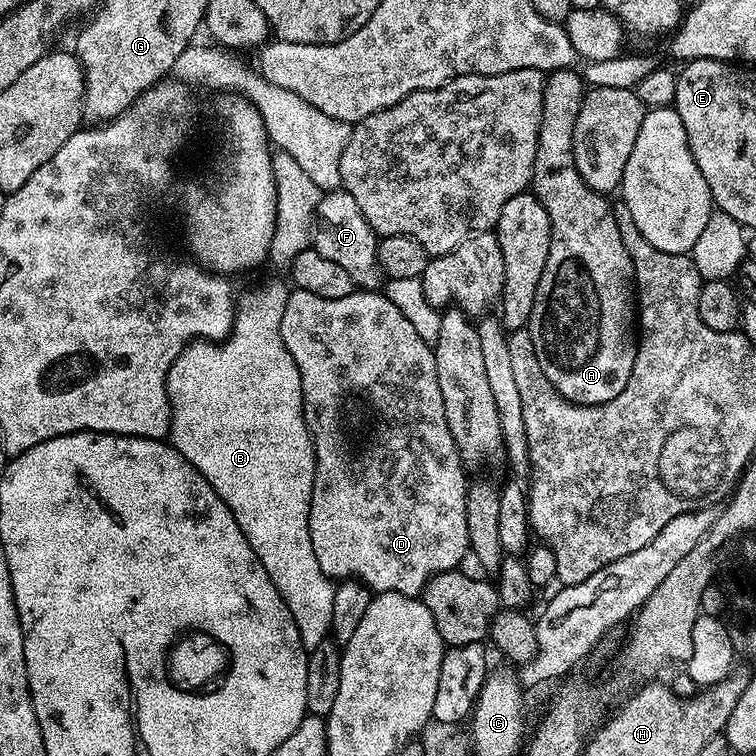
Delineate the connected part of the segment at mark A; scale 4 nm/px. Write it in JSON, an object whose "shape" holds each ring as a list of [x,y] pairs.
{"shape":[[[572,68],[557,69],[547,77],[544,86],[538,150],[534,154],[530,190],[540,199],[542,206],[546,206],[552,241],[526,331],[534,338],[534,354],[538,354],[542,374],[550,378],[550,386],[554,386],[562,398],[571,404],[605,404],[618,398],[618,394],[626,390],[626,382],[630,382],[638,343],[638,308],[634,303],[634,266],[622,242],[622,234],[618,234],[618,222],[612,213],[609,197],[586,186],[574,166],[574,122],[585,91],[581,73]]]}

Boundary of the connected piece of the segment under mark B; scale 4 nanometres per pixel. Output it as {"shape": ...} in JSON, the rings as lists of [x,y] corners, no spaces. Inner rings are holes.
{"shape":[[[268,284],[236,313],[236,325],[227,340],[197,340],[184,348],[168,371],[168,401],[172,407],[170,443],[210,482],[214,494],[226,502],[246,542],[262,562],[270,582],[282,594],[305,648],[311,650],[329,639],[337,585],[318,566],[310,542],[308,511],[314,486],[316,451],[304,420],[302,378],[282,338],[282,310],[288,292],[280,284]]]}

